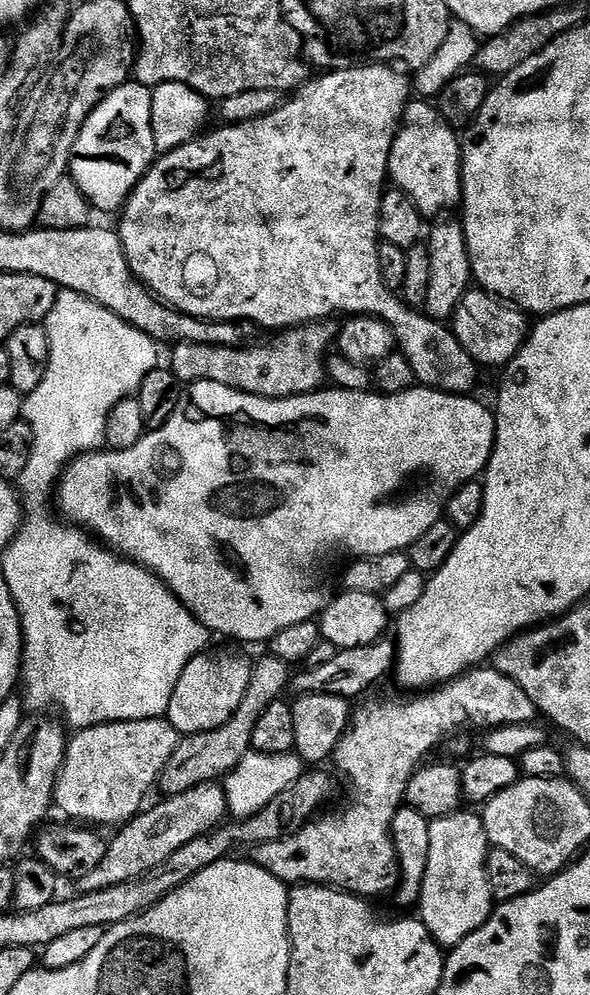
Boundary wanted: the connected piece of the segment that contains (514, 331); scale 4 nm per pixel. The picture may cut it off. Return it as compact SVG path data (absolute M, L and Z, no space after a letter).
M469 290L456 308L455 316L451 317L450 327L466 350L481 365L507 365L520 352L530 331L529 313L517 308L511 300L503 300L493 292Z

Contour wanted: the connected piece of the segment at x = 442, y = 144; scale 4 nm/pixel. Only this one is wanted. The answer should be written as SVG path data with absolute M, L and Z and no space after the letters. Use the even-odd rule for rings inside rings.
M413 99L404 112L390 154L388 171L394 184L396 180L395 187L412 196L425 216L435 218L439 212L461 203L464 190L462 140L456 137L455 130L440 117L439 107L436 109L427 99L419 99Z

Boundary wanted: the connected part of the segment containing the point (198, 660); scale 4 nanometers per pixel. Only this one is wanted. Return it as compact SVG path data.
M205 650L186 666L182 678L172 695L167 719L173 721L181 733L209 732L226 721L240 709L252 681L253 661L236 652Z

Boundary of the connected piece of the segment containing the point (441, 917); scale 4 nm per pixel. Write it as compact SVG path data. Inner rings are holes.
M457 810L449 816L435 817L430 823L430 854L426 862L426 874L420 887L418 901L419 919L432 931L437 944L451 950L462 943L474 930L478 930L489 920L494 911L492 882L488 876L488 853L490 841L484 829L484 817L472 812Z

